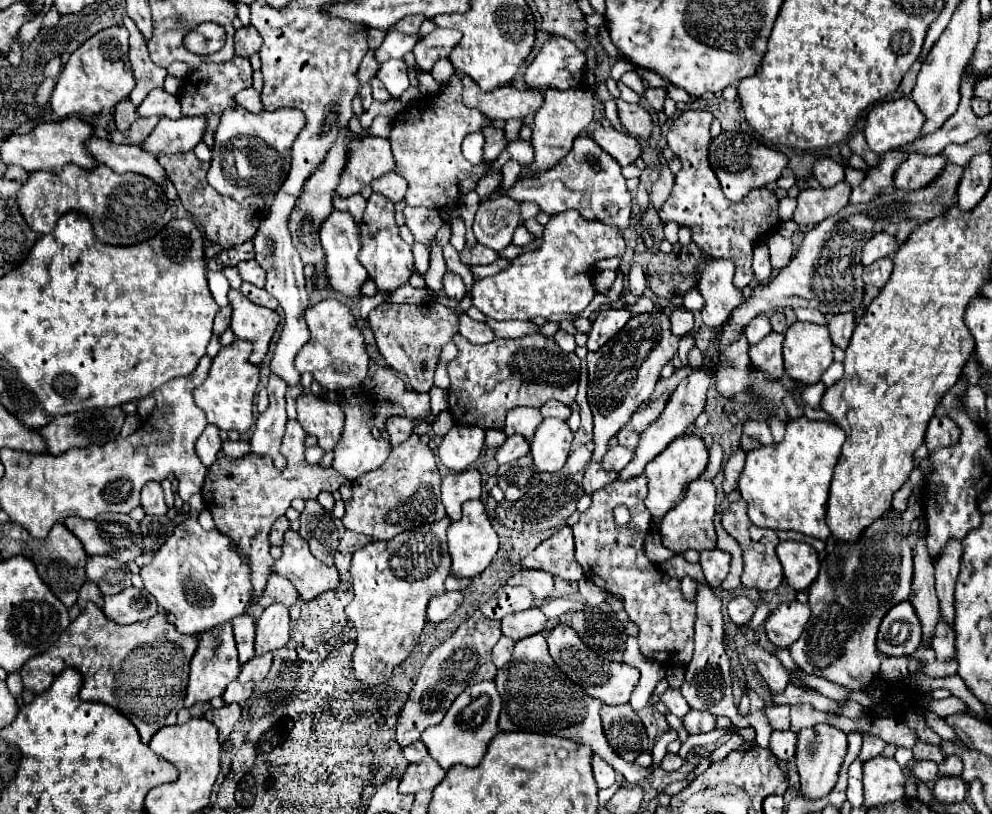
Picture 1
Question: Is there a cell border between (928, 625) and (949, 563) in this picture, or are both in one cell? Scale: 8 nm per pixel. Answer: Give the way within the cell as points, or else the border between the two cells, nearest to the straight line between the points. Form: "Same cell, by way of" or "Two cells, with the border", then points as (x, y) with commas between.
Two cells, with the border (934, 566), (936, 594), (939, 598), (941, 618)

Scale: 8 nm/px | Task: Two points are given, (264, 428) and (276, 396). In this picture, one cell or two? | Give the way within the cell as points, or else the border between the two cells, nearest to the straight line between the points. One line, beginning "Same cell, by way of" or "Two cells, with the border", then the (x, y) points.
Same cell, by way of (272, 412)

